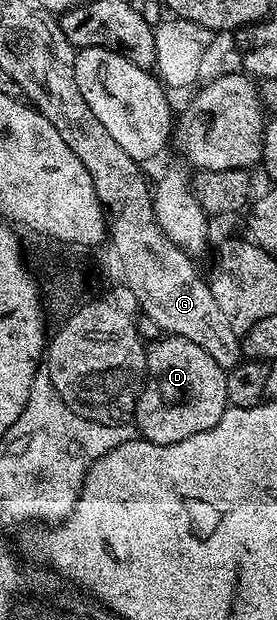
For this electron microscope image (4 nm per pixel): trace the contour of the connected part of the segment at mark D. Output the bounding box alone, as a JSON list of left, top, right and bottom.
[134,336,229,444]

